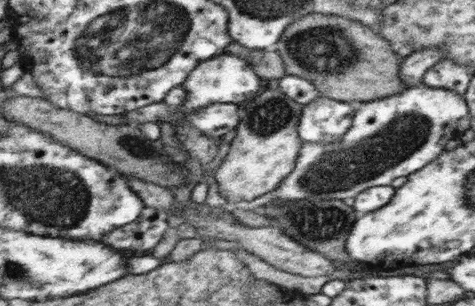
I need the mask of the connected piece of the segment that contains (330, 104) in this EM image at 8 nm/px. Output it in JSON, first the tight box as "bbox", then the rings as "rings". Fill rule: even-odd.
{"bbox":[299,96,354,143],"rings":[[[317,96],[315,102],[303,105],[299,122],[302,140],[329,143],[339,139],[352,122],[354,110],[345,102]]]}

